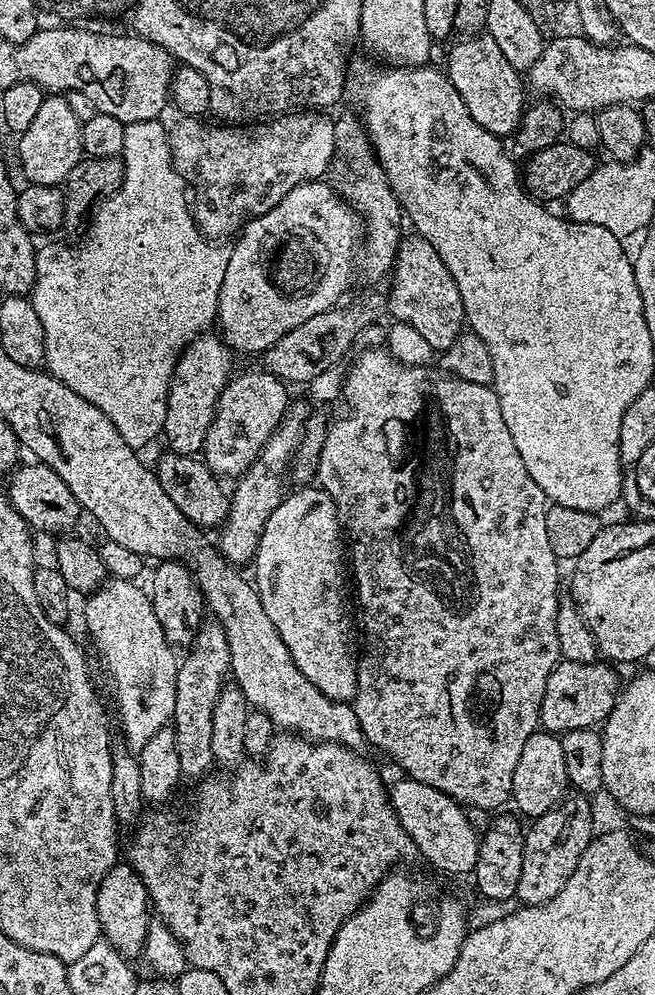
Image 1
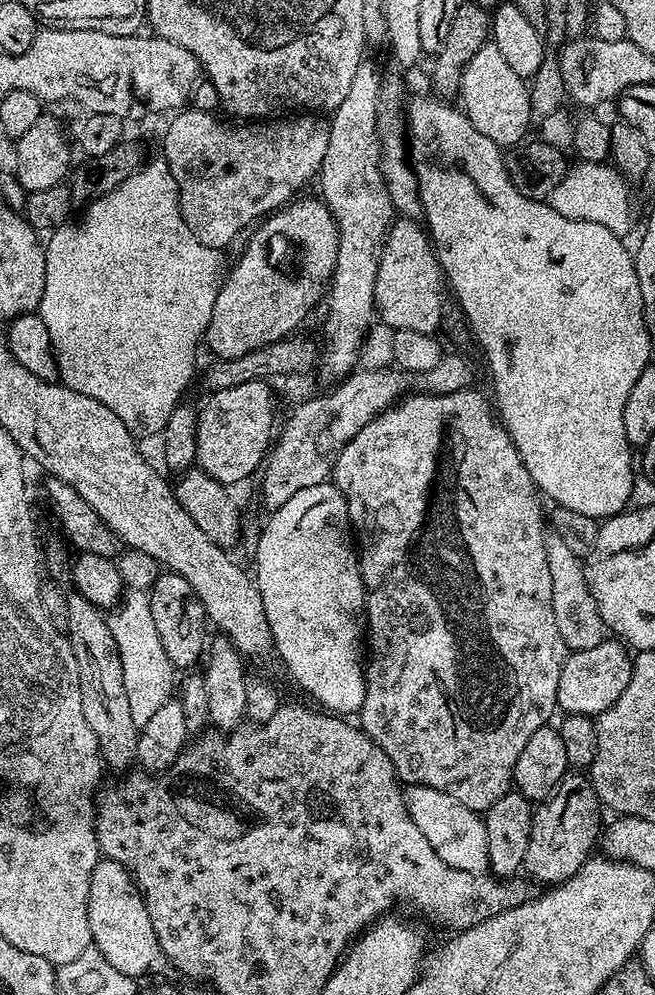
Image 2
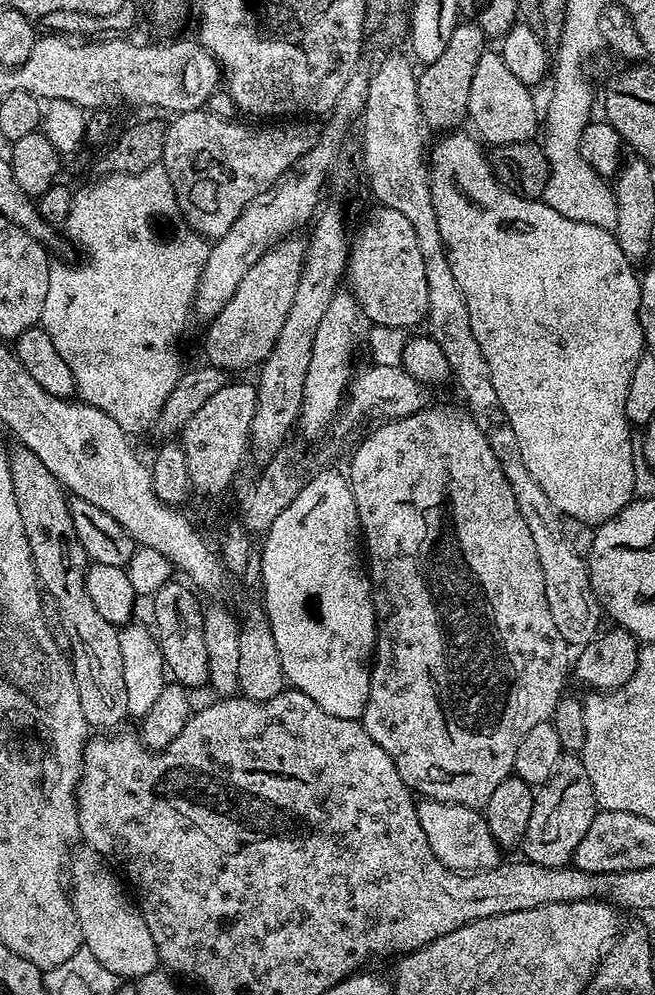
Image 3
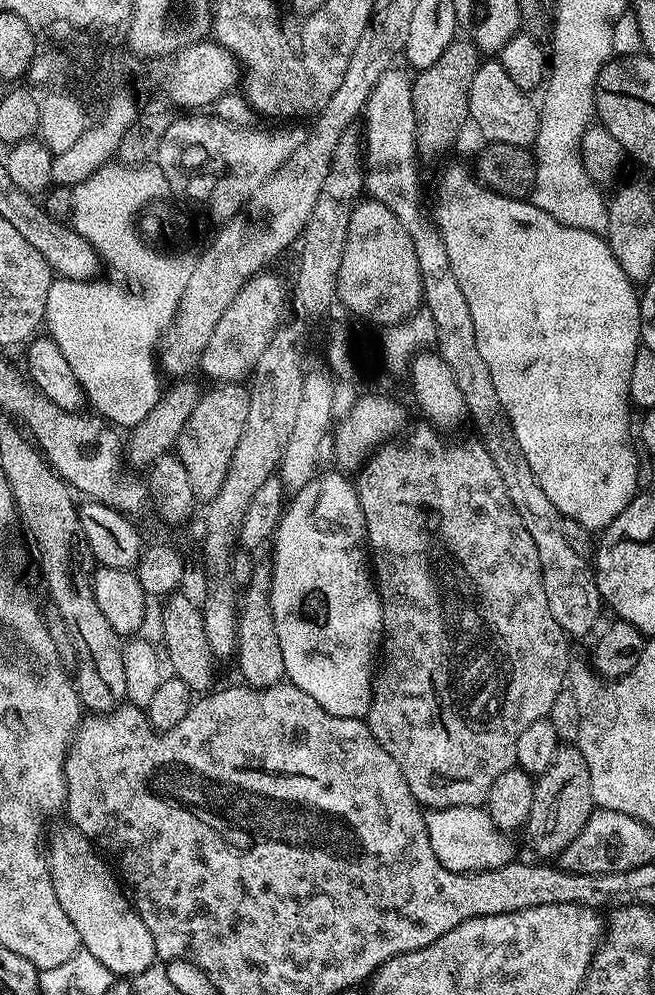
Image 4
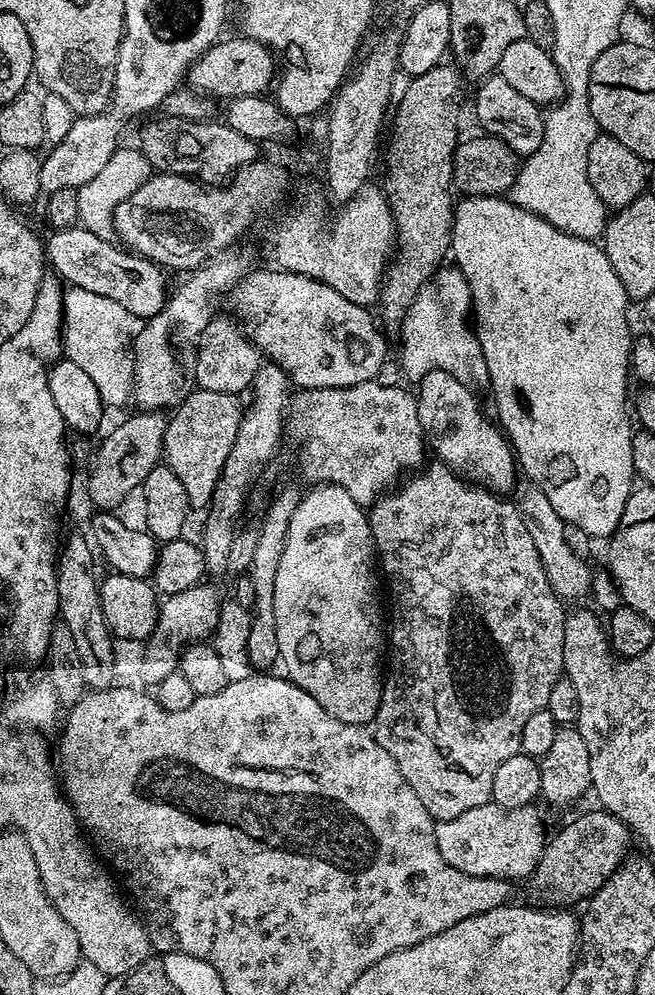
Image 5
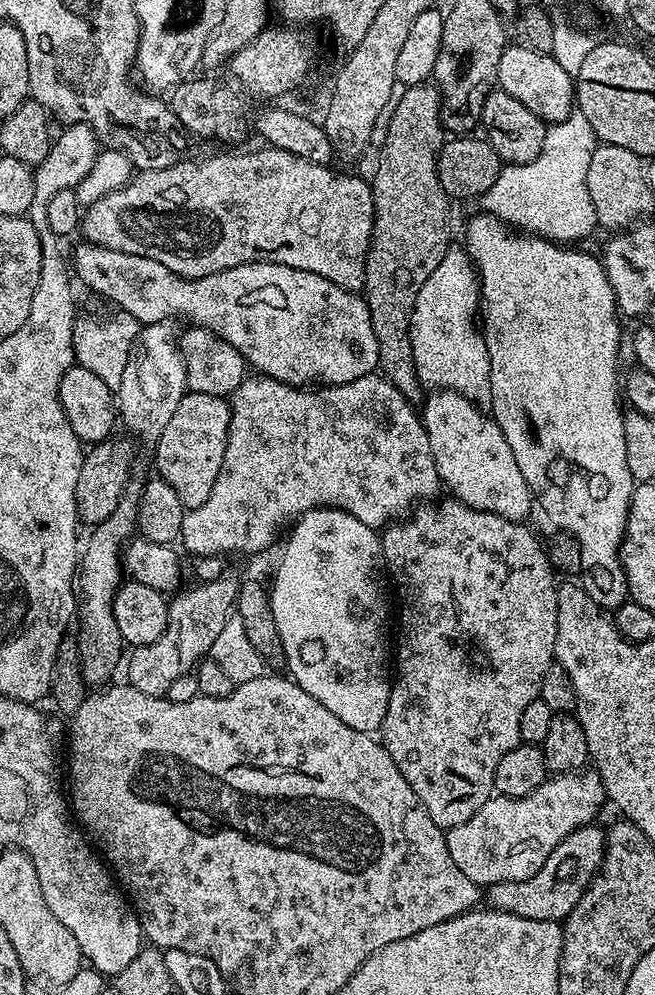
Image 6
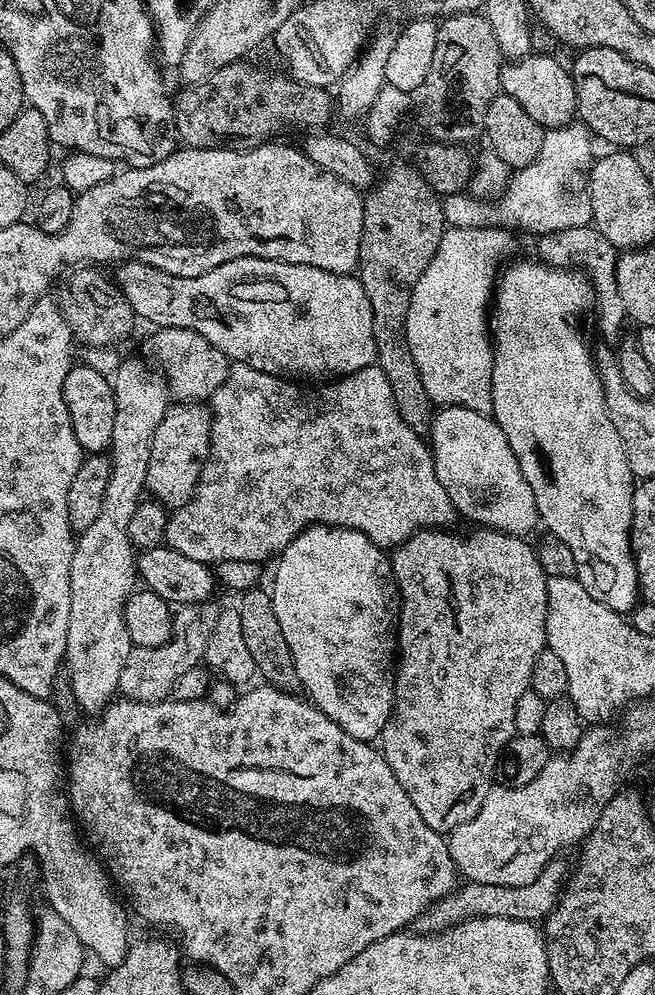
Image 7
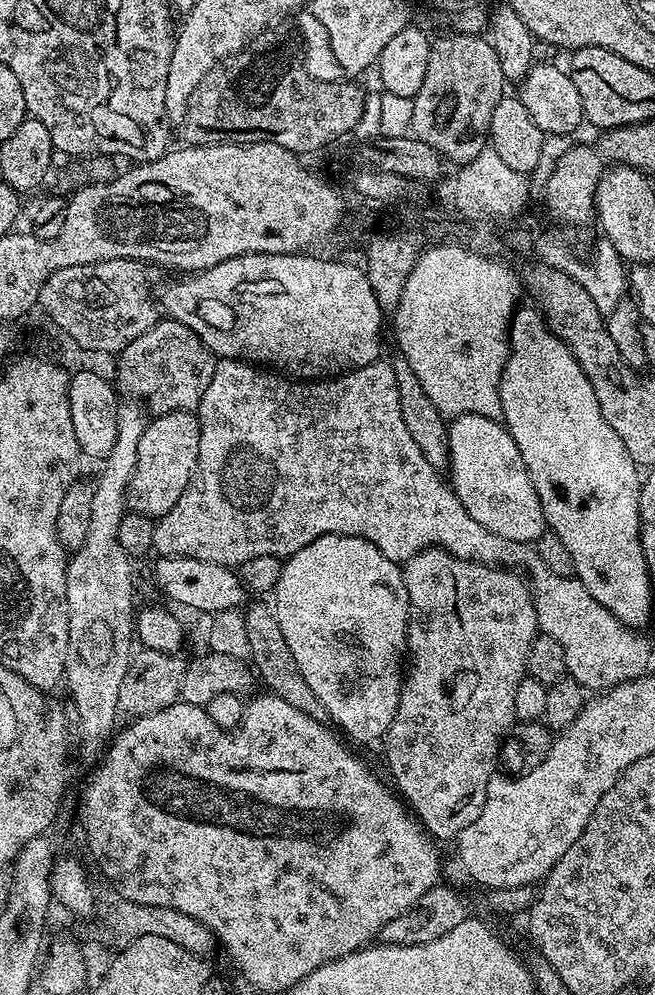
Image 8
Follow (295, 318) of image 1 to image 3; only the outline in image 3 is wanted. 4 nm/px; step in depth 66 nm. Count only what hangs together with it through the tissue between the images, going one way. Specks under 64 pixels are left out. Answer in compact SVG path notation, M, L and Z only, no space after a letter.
M285 238L246 270L242 282L238 282L238 290L226 302L226 306L216 316L211 317L208 337L204 340L204 352L208 355L207 363L213 368L248 368L259 365L268 356L268 352L276 345L278 334L282 330L282 322L286 322L286 314L290 314L290 306L294 302L294 290L298 290L300 275L304 269L305 241Z

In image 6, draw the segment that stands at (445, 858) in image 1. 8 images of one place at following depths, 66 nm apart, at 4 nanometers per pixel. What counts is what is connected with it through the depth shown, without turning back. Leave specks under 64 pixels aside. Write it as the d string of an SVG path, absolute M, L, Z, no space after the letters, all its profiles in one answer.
M595 770L549 775L538 790L522 798L493 794L466 822L447 829L450 858L470 882L481 886L525 880L542 870L542 862L566 834L593 823L603 804L604 787Z

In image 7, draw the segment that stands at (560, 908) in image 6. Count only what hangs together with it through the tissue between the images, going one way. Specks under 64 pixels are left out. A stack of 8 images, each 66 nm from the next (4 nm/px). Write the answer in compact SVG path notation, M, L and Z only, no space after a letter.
M557 858L549 862L542 870L542 874L538 874L534 882L526 882L526 886L490 886L486 882L461 883L447 896L431 904L414 921L415 931L420 934L441 932L474 918L510 918L531 924L543 922L560 902L562 885L566 880L566 868L564 872L562 861L563 859Z

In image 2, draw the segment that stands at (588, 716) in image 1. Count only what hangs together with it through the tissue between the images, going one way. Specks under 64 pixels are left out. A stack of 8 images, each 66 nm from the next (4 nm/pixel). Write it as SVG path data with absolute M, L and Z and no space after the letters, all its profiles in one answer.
M603 638L598 646L588 650L569 651L564 657L562 674L558 674L557 709L569 716L595 718L622 698L622 690L630 686L633 678L633 657L629 649L615 638Z

